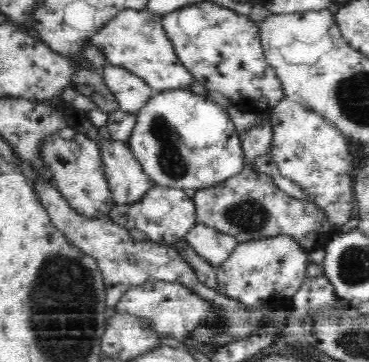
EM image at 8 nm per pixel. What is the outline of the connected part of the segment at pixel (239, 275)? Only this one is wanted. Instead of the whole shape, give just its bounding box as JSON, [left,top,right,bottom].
[215,236,339,312]

